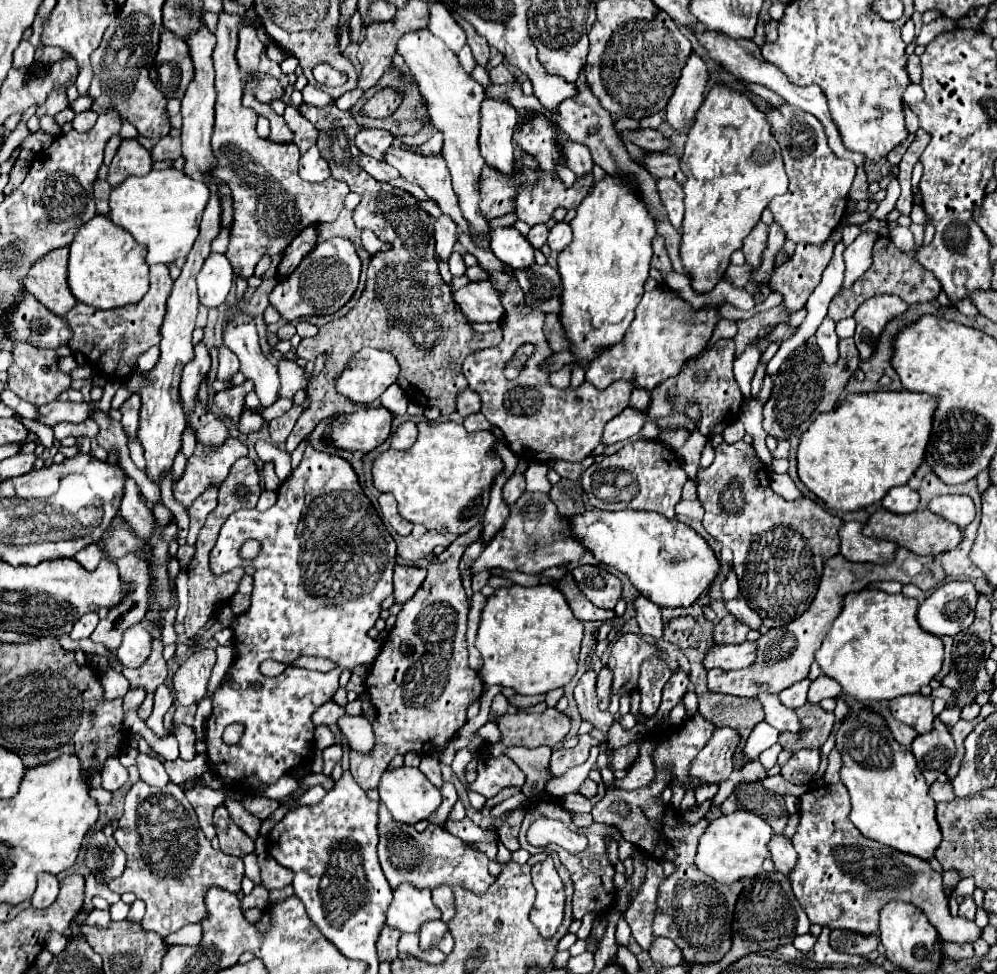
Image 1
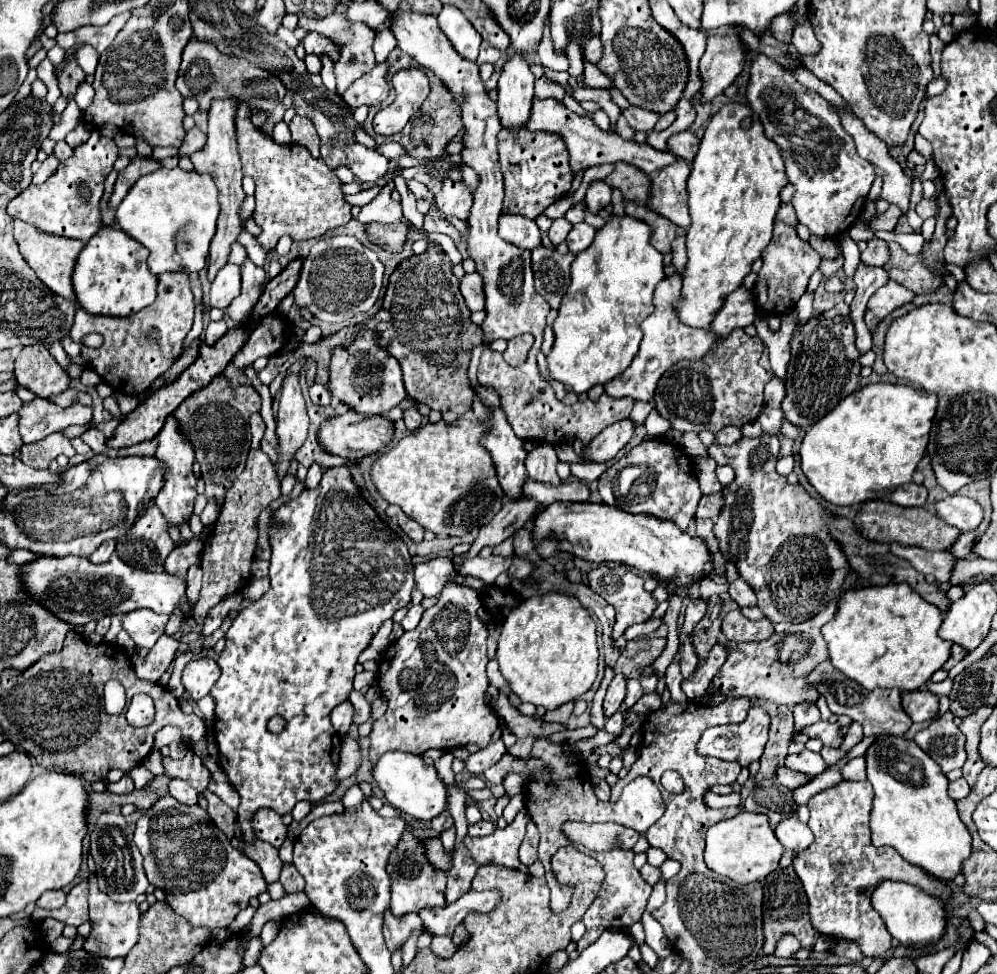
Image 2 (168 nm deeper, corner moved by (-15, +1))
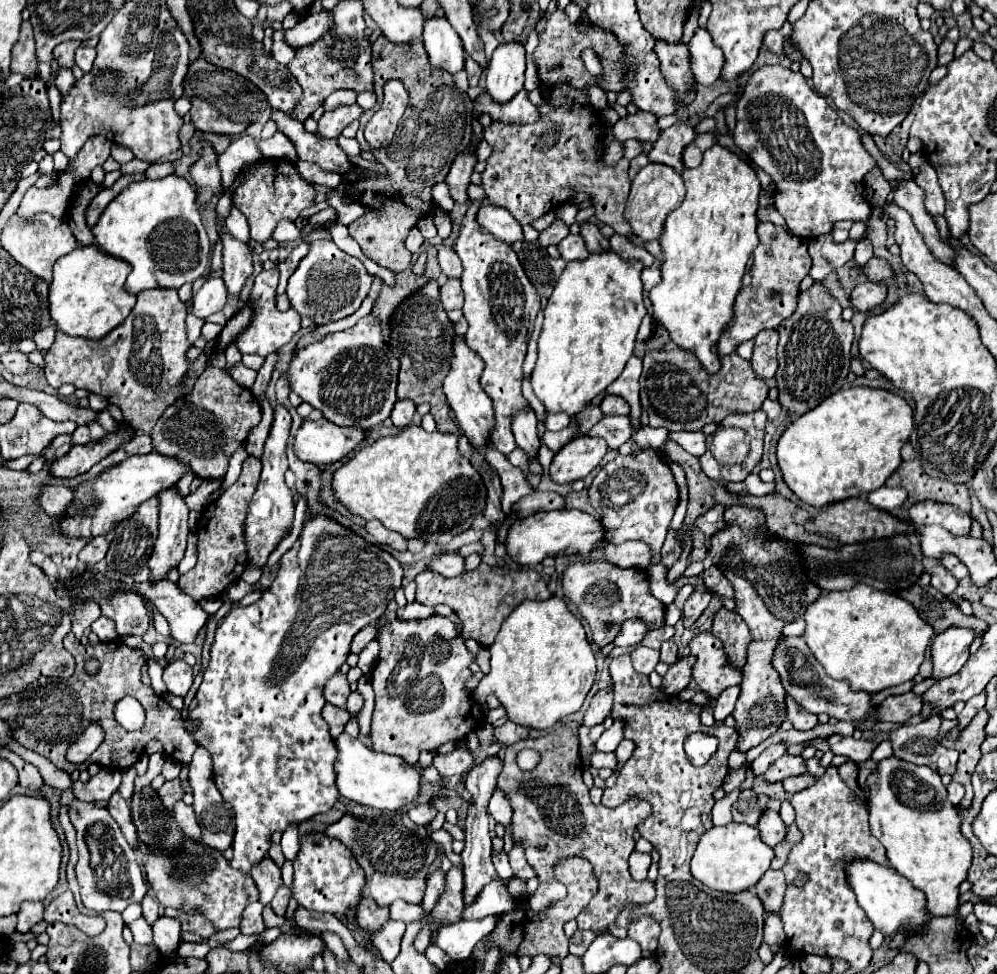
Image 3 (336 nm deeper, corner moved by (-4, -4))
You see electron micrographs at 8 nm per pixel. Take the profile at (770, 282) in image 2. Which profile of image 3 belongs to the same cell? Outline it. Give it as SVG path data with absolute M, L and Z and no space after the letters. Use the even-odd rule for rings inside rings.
M761 222L757 226L757 234L759 234L759 246L753 252L755 262L751 266L751 284L745 286L737 296L735 320L725 330L725 336L721 336L721 340L719 340L719 346L717 346L719 356L727 356L727 354L735 352L739 344L743 344L747 340L753 340L761 330L777 330L779 324L797 308L799 284L809 274L809 268L811 268L811 256L807 252L807 240L801 240L799 236L793 236L785 226L775 226L771 222Z

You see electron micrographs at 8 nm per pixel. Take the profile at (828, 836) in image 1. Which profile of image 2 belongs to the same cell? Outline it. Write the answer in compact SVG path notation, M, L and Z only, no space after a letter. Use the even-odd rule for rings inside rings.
M842 781L814 795L808 801L808 809L808 827L814 833L814 843L794 857L792 867L806 891L812 925L822 935L856 941L866 957L886 953L892 947L892 935L888 935L880 913L870 903L874 889L886 879L916 885L944 903L952 899L950 885L924 873L918 865L908 863L894 847L874 847L870 843L868 815L872 809L872 785L868 781Z

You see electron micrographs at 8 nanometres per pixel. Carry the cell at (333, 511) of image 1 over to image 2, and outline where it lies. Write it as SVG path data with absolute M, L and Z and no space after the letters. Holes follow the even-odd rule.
M342 465L342 467L330 467L324 469L322 481L316 489L304 489L296 499L290 499L288 503L284 503L280 509L276 509L268 521L268 539L270 539L270 547L272 547L272 557L270 557L270 589L268 593L256 601L256 603L248 603L246 607L240 609L238 617L234 619L232 627L226 633L226 647L218 657L218 665L222 669L222 675L216 683L216 687L212 687L210 695L216 701L216 723L214 723L214 739L218 745L218 763L220 767L226 771L230 783L234 785L234 789L240 795L240 809L238 809L238 819L242 825L242 833L244 839L252 841L254 833L250 827L250 817L254 815L256 809L260 807L268 807L278 811L280 815L290 813L294 809L294 805L302 799L316 803L320 799L324 799L326 795L330 795L336 787L336 781L332 781L338 761L340 761L340 749L336 749L336 745L340 745L340 737L336 735L332 723L330 723L330 711L340 705L342 701L348 699L350 691L352 691L352 679L354 679L354 667L358 663L360 653L370 645L372 637L378 633L380 625L390 619L400 607L406 607L410 603L410 593L414 589L414 575L412 575L412 557L408 553L406 543L378 517L378 513L372 509L370 503L366 503L366 499L362 497L360 487L354 483L350 467ZM280 715L286 721L286 727L282 733L270 733L268 731L268 721L270 717Z

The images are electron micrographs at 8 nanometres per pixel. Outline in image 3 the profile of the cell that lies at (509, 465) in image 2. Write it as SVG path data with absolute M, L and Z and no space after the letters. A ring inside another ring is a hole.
M453 334L453 358L451 358L451 370L443 380L443 392L449 400L451 410L455 412L455 418L463 430L463 434L469 438L473 448L485 448L489 444L489 428L493 428L493 408L489 396L479 386L479 378L485 364L479 358L477 352L473 352L463 336Z

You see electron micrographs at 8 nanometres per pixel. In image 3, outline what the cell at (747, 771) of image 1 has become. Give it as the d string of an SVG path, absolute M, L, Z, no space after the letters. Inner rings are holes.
M805 772L805 774L801 774L801 776L785 778L785 780L783 780L783 788L785 788L785 792L787 792L789 796L793 796L795 792L799 792L799 790L805 790L805 788L813 786L815 782L817 782L817 778Z

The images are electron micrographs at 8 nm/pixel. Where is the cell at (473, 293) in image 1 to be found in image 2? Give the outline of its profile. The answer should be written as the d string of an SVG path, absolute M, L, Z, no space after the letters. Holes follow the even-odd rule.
M470 273L470 275L464 275L462 281L460 281L460 291L462 291L462 297L466 301L466 307L474 313L474 311L484 311L484 301L486 301L486 295L484 295L484 281L478 273Z

